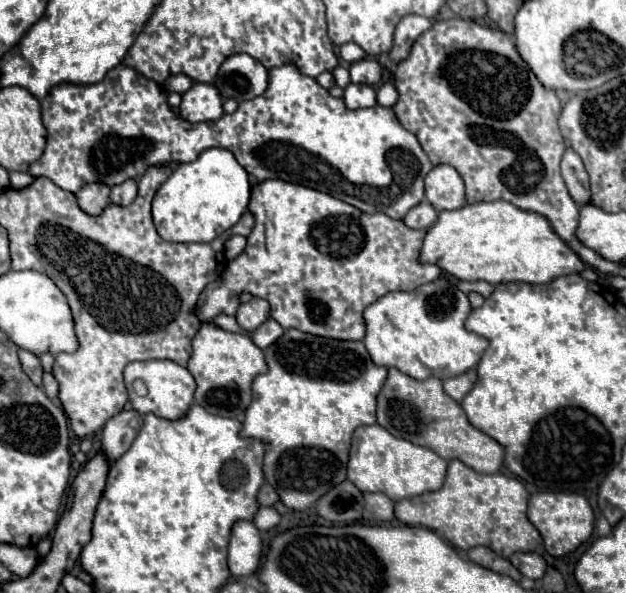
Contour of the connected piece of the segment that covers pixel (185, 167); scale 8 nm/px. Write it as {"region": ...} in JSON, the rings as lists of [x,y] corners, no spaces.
{"region":[[[207,148],[197,160],[179,164],[177,170],[159,186],[153,198],[153,222],[159,236],[167,242],[211,242],[217,234],[229,230],[247,210],[251,198],[249,174],[225,148]]]}

